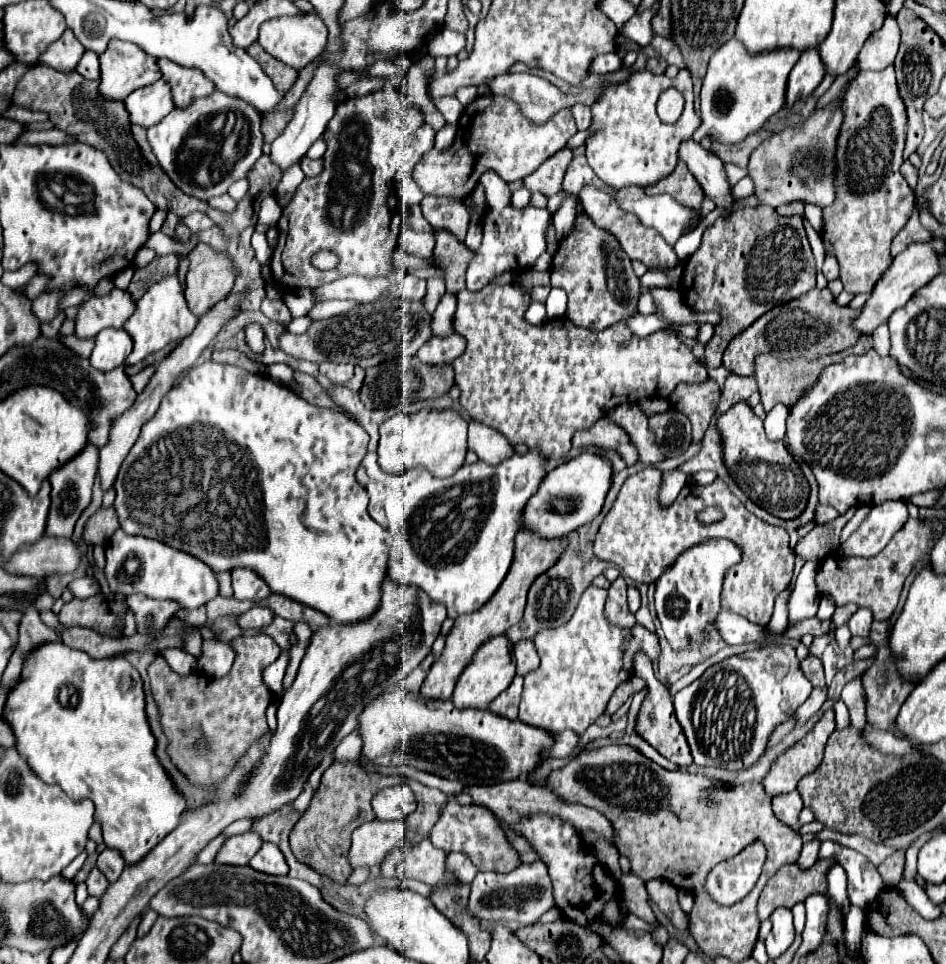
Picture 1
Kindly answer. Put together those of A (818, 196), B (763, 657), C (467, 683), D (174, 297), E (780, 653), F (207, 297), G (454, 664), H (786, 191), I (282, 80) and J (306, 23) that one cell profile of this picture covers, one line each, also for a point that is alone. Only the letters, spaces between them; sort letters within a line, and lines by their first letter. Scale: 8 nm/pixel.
A H
B E
C
D
F
G
I
J

